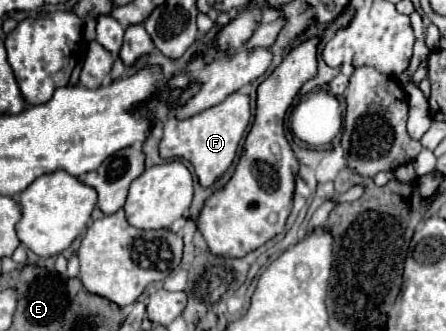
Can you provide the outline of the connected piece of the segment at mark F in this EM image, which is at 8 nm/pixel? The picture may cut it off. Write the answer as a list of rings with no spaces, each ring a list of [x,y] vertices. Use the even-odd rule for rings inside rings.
[[[232,93],[222,103],[214,105],[190,119],[184,119],[184,121],[170,115],[164,121],[164,137],[160,141],[160,157],[162,159],[184,157],[186,161],[192,163],[198,183],[202,187],[210,187],[232,165],[248,123],[250,123],[250,99],[248,99],[248,95],[242,95],[242,93]]]

